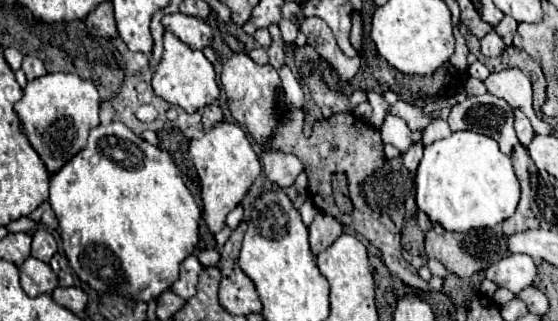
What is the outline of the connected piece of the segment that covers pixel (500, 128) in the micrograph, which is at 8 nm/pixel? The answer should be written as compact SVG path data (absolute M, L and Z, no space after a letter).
M490 93L480 97L468 95L462 103L456 103L448 117L448 125L452 131L470 129L492 137L506 155L510 155L518 145L512 107L504 99Z

